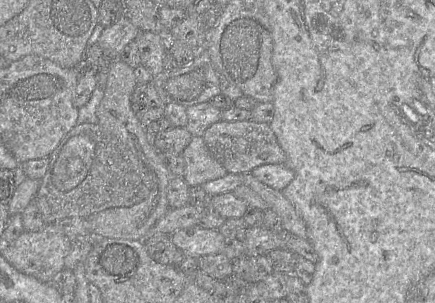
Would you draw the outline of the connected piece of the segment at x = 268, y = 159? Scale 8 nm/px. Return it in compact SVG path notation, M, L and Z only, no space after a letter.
M250 120L224 121L212 124L204 133L203 139L216 160L228 173L246 174L265 164L286 164L286 154L268 123Z

